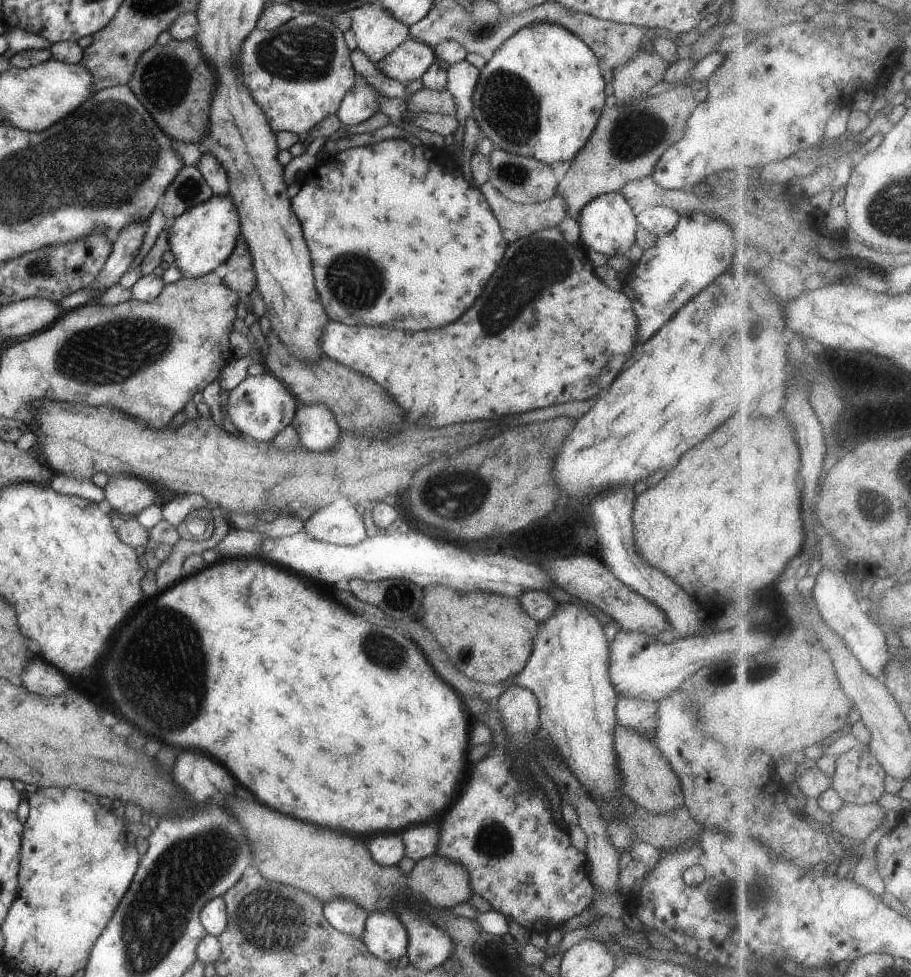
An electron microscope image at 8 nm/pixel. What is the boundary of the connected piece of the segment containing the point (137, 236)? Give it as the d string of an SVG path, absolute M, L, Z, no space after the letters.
M148 220L130 223L120 230L113 240L113 249L106 264L96 280L92 281L88 287L106 290L118 283L132 266L134 258L138 256L146 230L148 230Z

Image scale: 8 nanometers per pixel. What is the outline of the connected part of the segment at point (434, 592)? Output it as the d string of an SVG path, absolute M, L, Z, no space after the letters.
M426 586L422 600L422 626L446 650L454 666L468 678L486 684L506 682L520 672L533 648L539 624L520 608L516 598L456 592L446 586Z

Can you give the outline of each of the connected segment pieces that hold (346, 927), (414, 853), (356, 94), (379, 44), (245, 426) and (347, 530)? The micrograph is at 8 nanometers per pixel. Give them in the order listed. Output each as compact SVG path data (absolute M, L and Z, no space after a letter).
M346 897L332 898L324 904L324 916L328 924L336 930L348 933L358 938L363 935L368 912L358 906L355 900Z
M410 826L402 830L400 838L404 840L405 856L419 861L425 856L436 854L439 836L438 831L430 826Z
M357 75L335 112L336 116L346 126L366 122L380 110L379 96L379 92L364 77Z
M380 1L348 12L357 50L376 64L411 38L409 26L395 19Z
M266 371L261 375L248 375L230 391L224 416L227 424L238 434L268 442L291 424L299 405L291 390L278 377Z
M338 499L305 520L304 532L333 545L357 545L370 534L356 507L346 499Z

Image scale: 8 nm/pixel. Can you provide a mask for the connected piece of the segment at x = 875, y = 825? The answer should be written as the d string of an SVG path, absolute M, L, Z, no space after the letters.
M846 803L840 812L832 814L830 823L843 835L864 842L882 826L887 812L878 803L869 805Z

